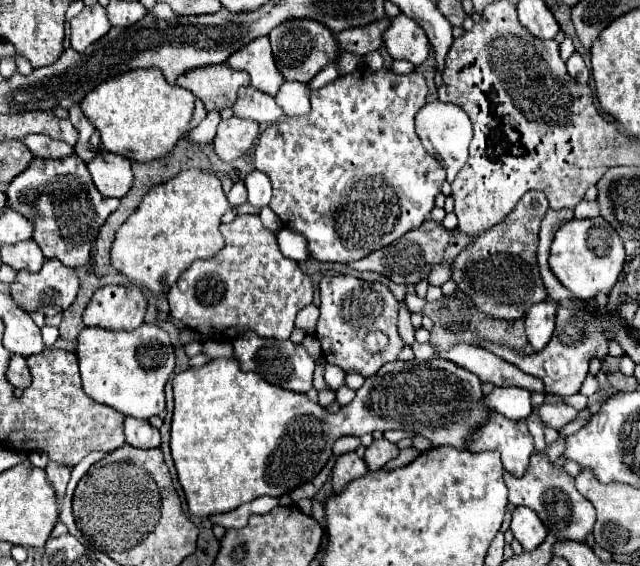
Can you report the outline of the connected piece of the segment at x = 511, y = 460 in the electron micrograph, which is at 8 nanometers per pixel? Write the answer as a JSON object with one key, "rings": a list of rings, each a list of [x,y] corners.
{"rings":[[[493,414],[479,430],[475,430],[471,452],[497,450],[501,454],[503,466],[509,474],[521,476],[529,466],[529,456],[533,452],[533,438],[527,432],[525,420],[509,420],[501,414]]]}

